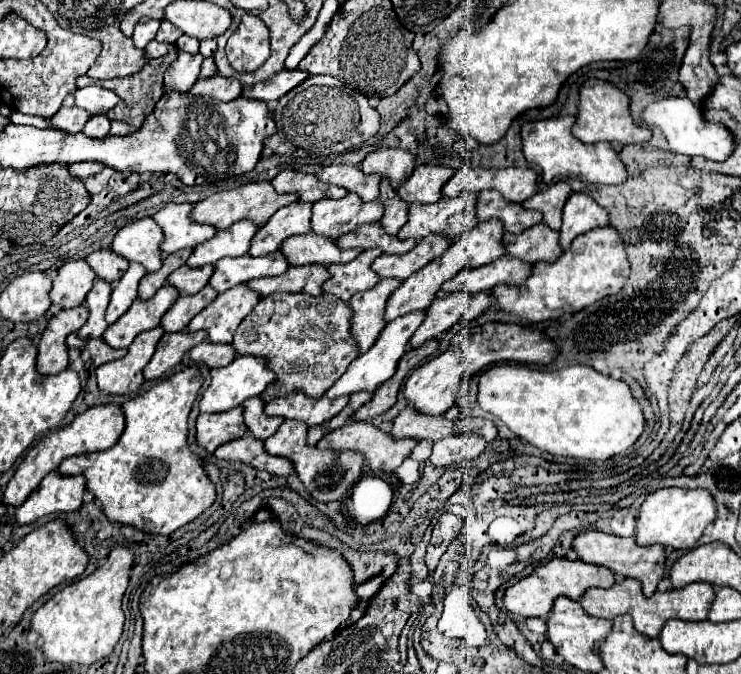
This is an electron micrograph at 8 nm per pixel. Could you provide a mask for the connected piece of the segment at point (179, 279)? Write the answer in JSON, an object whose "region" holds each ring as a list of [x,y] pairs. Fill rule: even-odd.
{"region":[[[181,266],[167,278],[167,284],[177,288],[181,296],[191,296],[197,294],[209,282],[211,274],[213,274],[213,266],[201,266],[201,268]]]}

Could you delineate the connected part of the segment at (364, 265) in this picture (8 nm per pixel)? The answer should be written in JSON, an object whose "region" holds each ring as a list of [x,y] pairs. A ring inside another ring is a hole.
{"region":[[[365,250],[349,264],[333,264],[329,266],[329,280],[323,282],[323,294],[333,294],[341,302],[349,302],[355,292],[371,290],[379,276],[369,268],[371,262],[381,256],[381,250]]]}

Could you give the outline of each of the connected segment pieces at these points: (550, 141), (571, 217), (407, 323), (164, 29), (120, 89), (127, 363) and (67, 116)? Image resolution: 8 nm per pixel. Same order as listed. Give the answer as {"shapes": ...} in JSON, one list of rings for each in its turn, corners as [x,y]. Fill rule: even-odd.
{"shapes":[[[[565,116],[565,118],[527,122],[521,126],[523,154],[529,166],[541,174],[541,180],[545,184],[553,184],[565,178],[579,178],[589,184],[623,184],[627,172],[613,146],[609,142],[597,142],[597,144],[579,142],[571,134],[573,120],[575,120],[573,116]]],[[[573,192],[563,208],[563,224],[559,230],[559,246],[561,250],[569,250],[573,238],[585,234],[593,228],[607,226],[609,218],[607,212],[593,202],[587,194]]],[[[421,310],[421,312],[413,312],[413,314],[407,314],[407,316],[401,316],[401,318],[395,318],[393,322],[389,322],[385,328],[395,328],[395,334],[393,334],[391,330],[383,330],[383,332],[379,334],[379,338],[375,340],[375,344],[369,348],[369,352],[357,356],[357,358],[349,364],[347,372],[325,392],[325,396],[327,396],[327,398],[351,396],[351,394],[355,394],[355,392],[359,392],[359,390],[375,392],[377,386],[381,386],[385,380],[389,380],[389,378],[393,376],[393,372],[395,372],[395,368],[397,368],[397,362],[399,362],[399,358],[403,356],[409,338],[411,338],[413,332],[421,326],[423,316],[425,316],[425,312]]],[[[163,20],[161,28],[159,28],[157,36],[155,36],[155,40],[159,40],[159,42],[177,42],[179,36],[183,36],[183,30],[177,28],[177,26],[173,26],[171,22]]],[[[171,50],[167,56],[163,58],[157,58],[157,60],[149,60],[137,74],[133,76],[125,76],[125,78],[113,78],[113,80],[101,80],[99,86],[101,88],[109,88],[113,90],[115,94],[119,94],[121,102],[107,112],[107,118],[109,120],[121,120],[121,122],[127,122],[129,126],[133,126],[135,130],[145,122],[145,118],[153,112],[155,104],[159,102],[161,94],[163,94],[163,74],[165,70],[171,66],[173,58],[175,58],[175,50]]],[[[161,328],[141,332],[133,344],[127,348],[127,354],[115,362],[107,362],[97,368],[97,386],[101,394],[121,396],[133,394],[143,384],[143,366],[155,352],[159,338],[163,336]]],[[[77,106],[73,108],[61,108],[53,118],[51,124],[57,130],[65,130],[67,134],[77,134],[83,130],[85,122],[89,120],[89,114]]]]}

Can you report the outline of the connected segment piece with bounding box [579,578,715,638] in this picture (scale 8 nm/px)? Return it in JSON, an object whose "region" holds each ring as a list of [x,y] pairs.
{"region":[[[623,578],[619,582],[615,582],[611,588],[603,590],[603,588],[589,588],[579,604],[583,606],[585,614],[595,616],[595,618],[615,618],[619,614],[629,614],[633,618],[633,626],[639,634],[647,636],[647,638],[657,638],[663,624],[671,618],[679,618],[679,620],[705,620],[709,606],[715,598],[713,586],[705,584],[705,582],[697,582],[697,584],[689,584],[685,588],[679,590],[667,590],[667,592],[655,592],[651,598],[645,598],[641,594],[641,582],[633,580],[633,578]]]}

